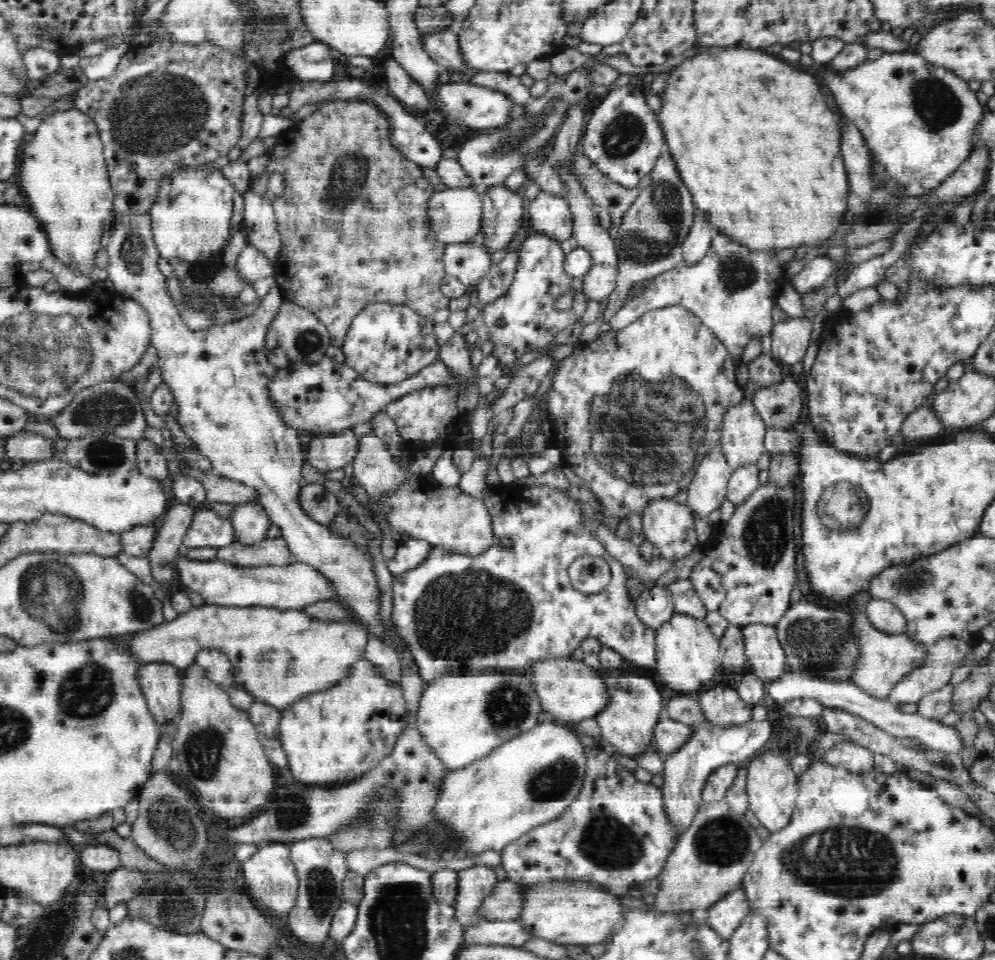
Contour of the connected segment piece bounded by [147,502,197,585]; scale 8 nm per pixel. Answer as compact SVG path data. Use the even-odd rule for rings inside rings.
M173 504L158 522L157 535L147 554L151 563L152 576L168 585L174 572L182 546L182 539L193 523L196 508L190 504Z

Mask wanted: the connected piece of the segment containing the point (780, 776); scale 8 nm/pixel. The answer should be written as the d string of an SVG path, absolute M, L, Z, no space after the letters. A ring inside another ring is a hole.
M763 750L747 767L749 809L771 833L782 830L792 818L797 800L797 780L788 760L774 750Z

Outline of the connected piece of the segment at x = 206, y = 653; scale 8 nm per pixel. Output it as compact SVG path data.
M204 650L198 654L195 662L205 670L205 676L218 687L228 692L235 684L235 674L226 654L218 650Z

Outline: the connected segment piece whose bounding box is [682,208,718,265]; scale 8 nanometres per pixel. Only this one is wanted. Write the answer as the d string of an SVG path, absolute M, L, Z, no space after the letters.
M696 209L693 226L690 234L684 239L682 245L683 262L692 264L702 260L702 257L709 251L713 238L718 232L707 222L704 212Z

